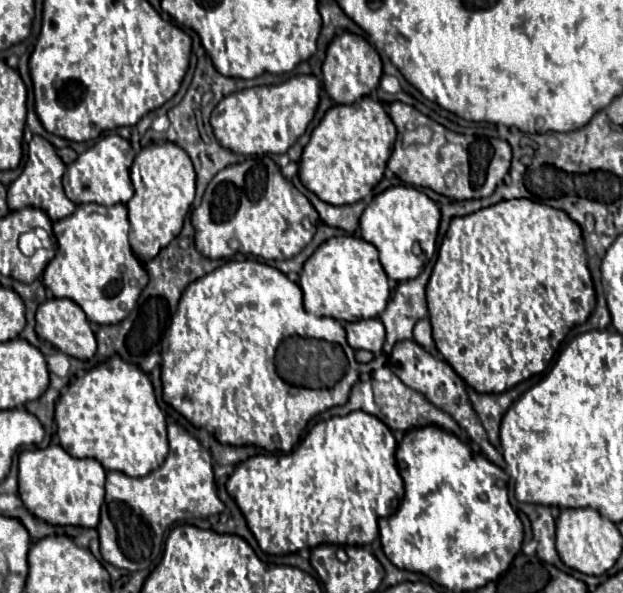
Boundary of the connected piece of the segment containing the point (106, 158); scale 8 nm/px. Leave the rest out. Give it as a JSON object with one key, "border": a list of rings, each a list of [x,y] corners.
{"border":[[[104,135],[100,137],[90,149],[86,149],[74,163],[66,167],[62,177],[64,191],[68,199],[78,203],[100,203],[100,205],[116,205],[126,203],[132,197],[132,181],[130,181],[130,168],[136,153],[126,139],[120,135]]]}

